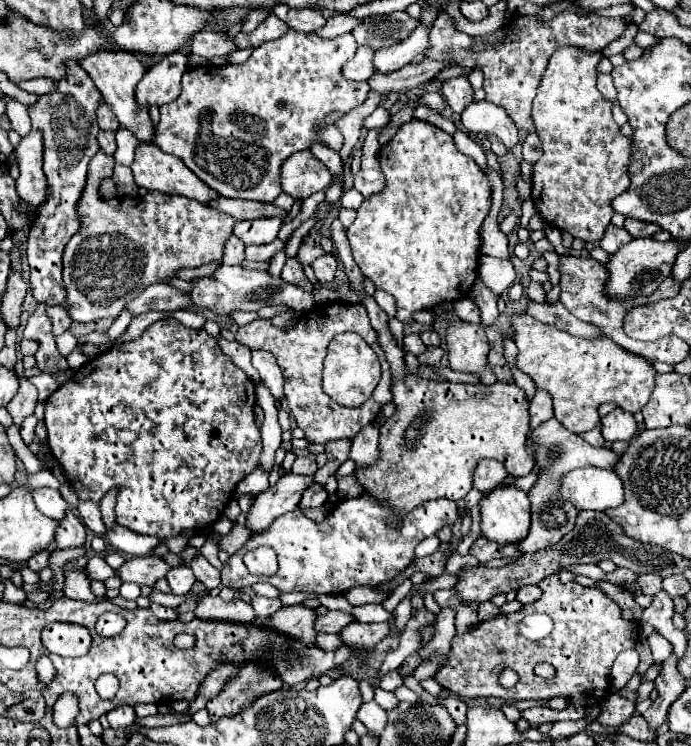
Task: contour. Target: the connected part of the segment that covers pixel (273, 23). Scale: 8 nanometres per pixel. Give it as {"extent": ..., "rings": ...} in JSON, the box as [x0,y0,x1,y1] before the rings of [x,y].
{"extent":[233,15,289,49],"rings":[[[269,15],[253,33],[249,33],[249,35],[237,33],[233,37],[233,41],[237,43],[239,49],[255,49],[255,47],[259,47],[259,45],[263,45],[267,41],[275,41],[275,39],[283,37],[287,31],[289,31],[287,23],[283,23],[275,15]]]}

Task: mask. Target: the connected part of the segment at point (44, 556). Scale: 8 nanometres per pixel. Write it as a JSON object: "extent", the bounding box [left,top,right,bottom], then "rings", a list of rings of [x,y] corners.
{"extent":[27,549,49,571],"rings":[[[43,549],[43,551],[39,551],[39,555],[33,555],[33,557],[27,561],[27,567],[31,567],[33,571],[39,571],[39,569],[47,567],[47,559],[49,559],[49,551]]]}

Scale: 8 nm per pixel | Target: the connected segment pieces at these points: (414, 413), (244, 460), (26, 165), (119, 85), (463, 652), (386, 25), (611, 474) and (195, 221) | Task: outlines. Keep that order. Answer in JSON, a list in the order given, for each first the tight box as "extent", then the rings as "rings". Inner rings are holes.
[{"extent":[331,219,533,521],"rings":[[[339,219],[331,225],[331,239],[345,265],[349,287],[361,297],[361,305],[367,309],[371,327],[379,333],[379,345],[391,363],[391,393],[397,405],[395,415],[381,427],[379,461],[367,467],[357,467],[353,473],[361,489],[375,497],[377,503],[391,509],[391,513],[401,521],[405,513],[419,507],[423,501],[439,499],[441,495],[447,495],[447,499],[453,501],[463,499],[471,489],[473,469],[483,457],[503,463],[509,477],[527,475],[533,469],[533,459],[525,451],[529,431],[525,393],[517,385],[499,381],[495,385],[475,387],[449,381],[425,381],[417,373],[409,373],[405,369],[405,353],[389,331],[387,313],[371,295],[365,293],[365,275],[361,275],[359,265],[353,261],[347,233]]]},{"extent":[45,319,263,537],"rings":[[[163,319],[155,321],[149,325],[143,335],[135,341],[113,345],[109,351],[95,355],[89,359],[79,371],[71,375],[71,379],[61,385],[45,405],[45,427],[47,427],[47,445],[51,455],[61,463],[61,467],[67,473],[69,485],[77,493],[79,499],[89,499],[99,503],[101,497],[117,487],[117,523],[141,533],[141,535],[153,535],[153,537],[177,537],[179,531],[187,529],[197,529],[215,523],[221,515],[227,503],[231,501],[231,495],[237,487],[239,481],[243,481],[257,465],[261,459],[263,443],[261,443],[261,431],[255,425],[253,417],[253,407],[255,407],[255,383],[219,349],[217,339],[211,337],[205,329],[189,329],[181,325],[175,319]]]},{"extent":[15,129,47,215],"rings":[[[31,129],[25,137],[21,137],[19,145],[15,147],[15,157],[17,157],[19,171],[21,171],[21,177],[17,179],[17,193],[23,201],[31,205],[31,211],[35,215],[37,207],[45,201],[45,195],[47,195],[47,181],[41,169],[43,135]]]},{"extent":[79,51,155,143],"rings":[[[99,51],[99,53],[83,59],[79,65],[89,73],[95,87],[101,91],[103,99],[111,105],[121,127],[131,131],[135,135],[135,139],[139,139],[143,143],[155,143],[155,123],[149,115],[149,107],[139,107],[139,103],[135,99],[135,87],[145,73],[143,63],[133,53],[127,53],[127,51],[117,51],[117,53],[115,51]]]},{"extent":[433,575,639,705],"rings":[[[549,575],[547,579],[543,579],[539,583],[539,587],[543,589],[543,595],[539,601],[525,605],[523,611],[519,613],[509,613],[509,615],[497,615],[495,619],[489,621],[481,621],[477,623],[471,631],[463,633],[463,635],[455,635],[451,641],[451,651],[449,657],[445,659],[445,663],[437,669],[437,673],[433,675],[437,679],[437,683],[459,695],[459,697],[501,697],[505,701],[519,701],[519,699],[551,699],[551,697],[565,697],[575,705],[583,705],[583,697],[601,697],[603,693],[609,691],[609,673],[611,673],[611,665],[617,659],[617,655],[623,649],[631,649],[635,645],[637,633],[639,633],[639,625],[635,621],[625,621],[619,619],[621,611],[619,605],[607,597],[603,591],[595,589],[595,587],[583,587],[575,581],[571,583],[561,583],[557,575]],[[531,613],[547,613],[553,619],[553,631],[549,637],[545,637],[543,641],[529,641],[519,633],[519,621],[525,615]],[[545,661],[551,663],[557,671],[557,677],[547,681],[541,679],[533,673],[535,663]],[[503,669],[513,669],[519,675],[519,681],[515,687],[511,689],[503,689],[499,685],[499,673]]]},{"extent":[353,11,419,51],"rings":[[[405,11],[391,15],[375,15],[365,17],[363,23],[353,31],[353,37],[359,45],[369,45],[377,51],[401,43],[403,39],[407,39],[407,35],[411,35],[411,31],[415,31],[417,25],[419,21],[409,17]]]},{"extent":[559,467,623,511],"rings":[[[583,467],[559,479],[559,495],[581,511],[605,511],[623,503],[623,485],[615,471]]]},{"extent":[63,151,235,323],"rings":[[[97,151],[95,157],[91,159],[89,163],[89,171],[87,171],[87,185],[83,189],[83,195],[81,195],[81,201],[79,201],[79,217],[81,217],[81,229],[71,237],[71,241],[65,245],[65,251],[63,251],[63,283],[65,283],[65,289],[67,289],[67,301],[71,305],[69,309],[69,315],[73,321],[79,321],[79,323],[97,323],[101,319],[117,319],[119,313],[123,311],[123,307],[135,299],[139,293],[143,293],[149,285],[153,283],[167,283],[171,277],[177,277],[179,269],[191,269],[191,267],[201,267],[205,263],[211,263],[211,261],[221,261],[223,257],[223,243],[227,241],[227,237],[231,235],[233,231],[233,225],[235,225],[235,219],[231,215],[225,215],[225,213],[219,213],[203,203],[195,203],[195,199],[183,199],[181,195],[163,195],[161,191],[151,191],[147,193],[145,197],[115,197],[115,199],[103,199],[103,197],[97,197],[97,181],[103,181],[109,177],[111,173],[111,167],[115,165],[113,157],[111,155],[103,155],[103,151]]]}]

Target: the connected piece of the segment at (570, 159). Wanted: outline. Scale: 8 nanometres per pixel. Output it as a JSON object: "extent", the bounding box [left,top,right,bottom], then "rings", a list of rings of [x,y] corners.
{"extent":[531,47,631,243],"rings":[[[561,47],[557,49],[549,65],[543,73],[537,97],[533,101],[533,121],[537,127],[537,135],[541,139],[543,155],[535,163],[533,177],[531,177],[531,201],[537,207],[541,219],[559,231],[571,233],[575,239],[585,243],[597,243],[605,235],[607,225],[613,217],[611,199],[621,195],[629,187],[629,155],[631,155],[631,141],[621,135],[619,125],[611,117],[611,101],[603,99],[595,87],[597,79],[597,63],[601,61],[601,51],[581,51],[575,47]]]}

